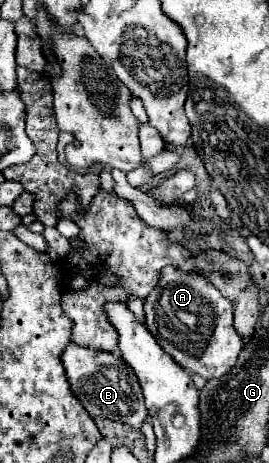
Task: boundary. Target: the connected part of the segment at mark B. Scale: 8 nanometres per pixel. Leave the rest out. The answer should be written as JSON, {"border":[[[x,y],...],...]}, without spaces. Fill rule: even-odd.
{"border":[[[71,342],[63,354],[63,364],[65,364],[65,372],[67,372],[73,394],[81,400],[83,408],[93,418],[103,416],[103,418],[119,420],[137,430],[147,420],[149,412],[145,408],[141,384],[139,384],[133,368],[129,368],[129,364],[119,354],[99,352],[95,348],[83,348],[83,346],[77,346]]]}

